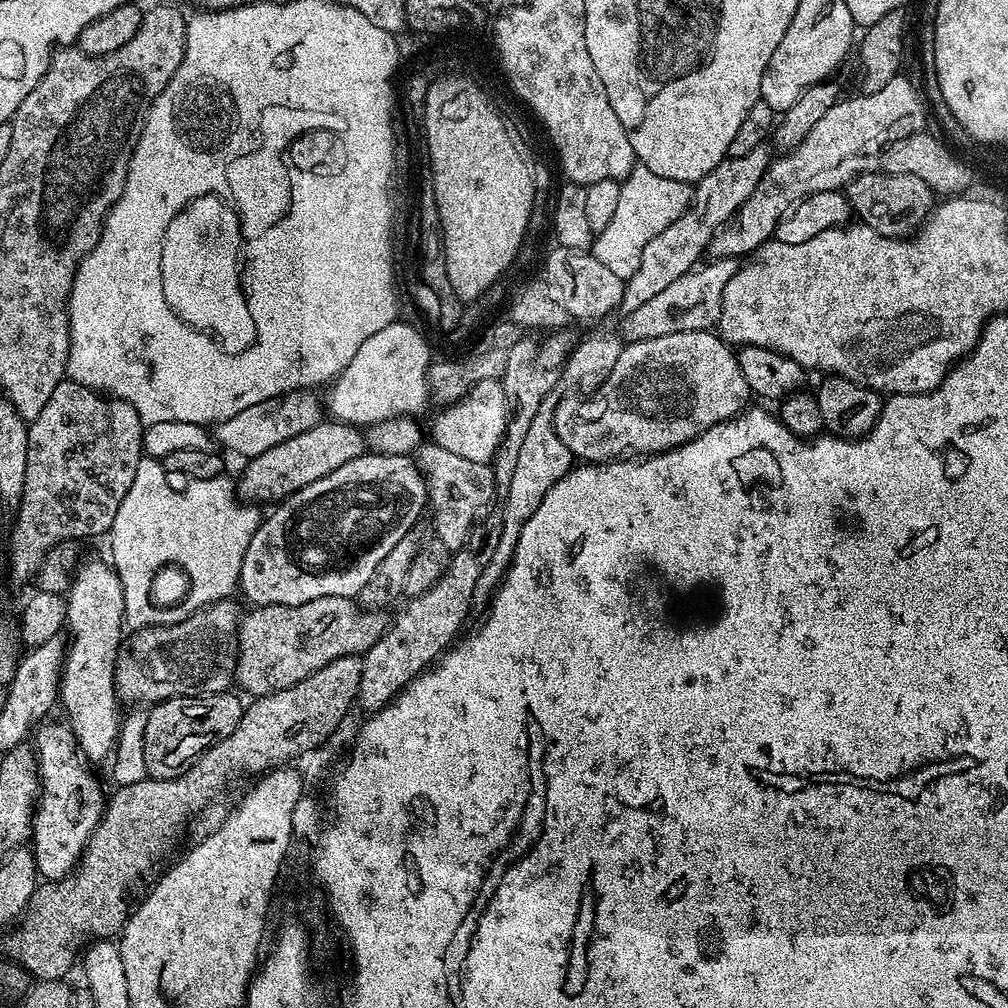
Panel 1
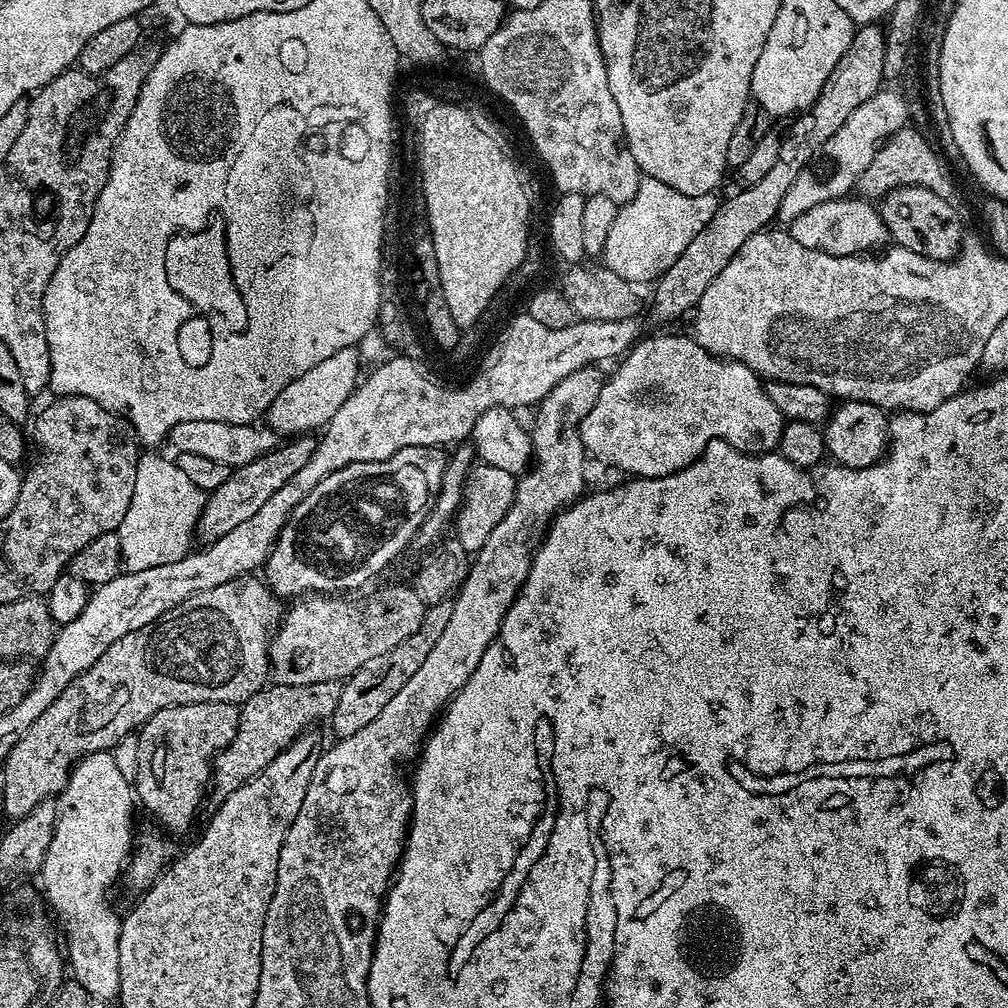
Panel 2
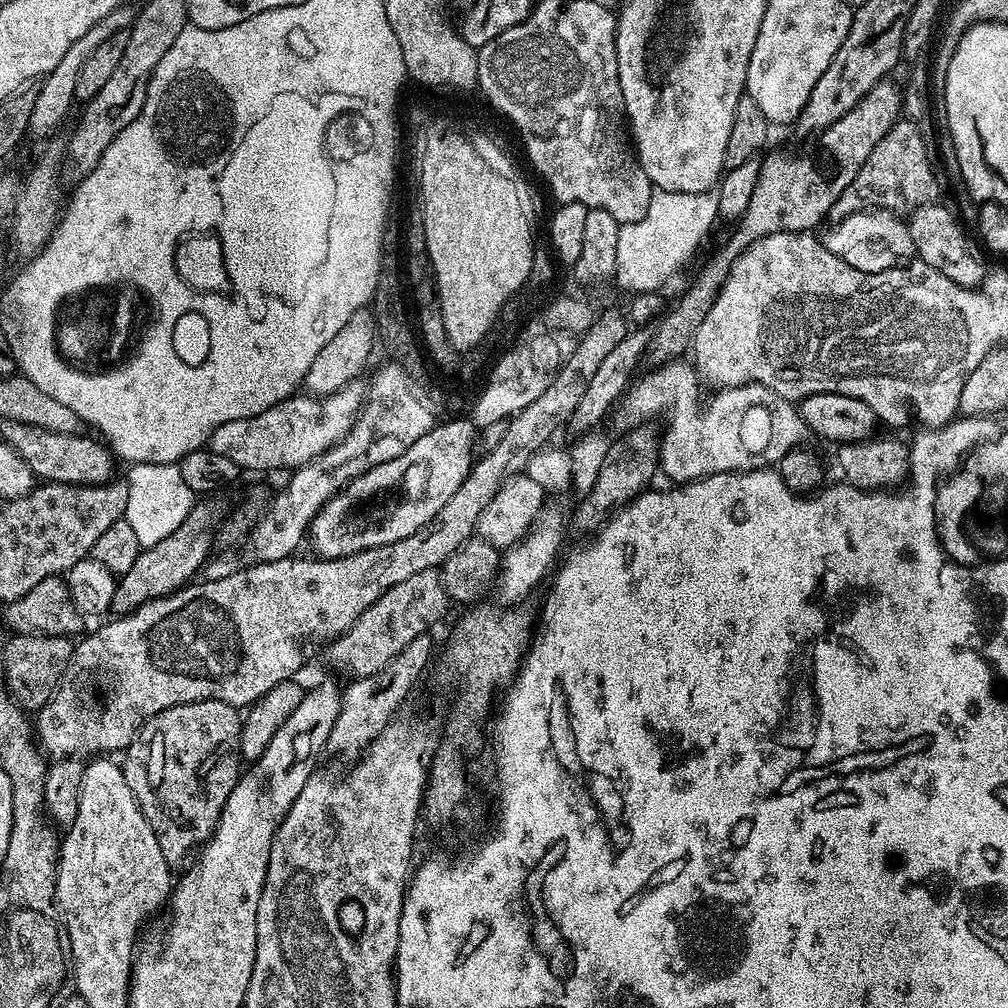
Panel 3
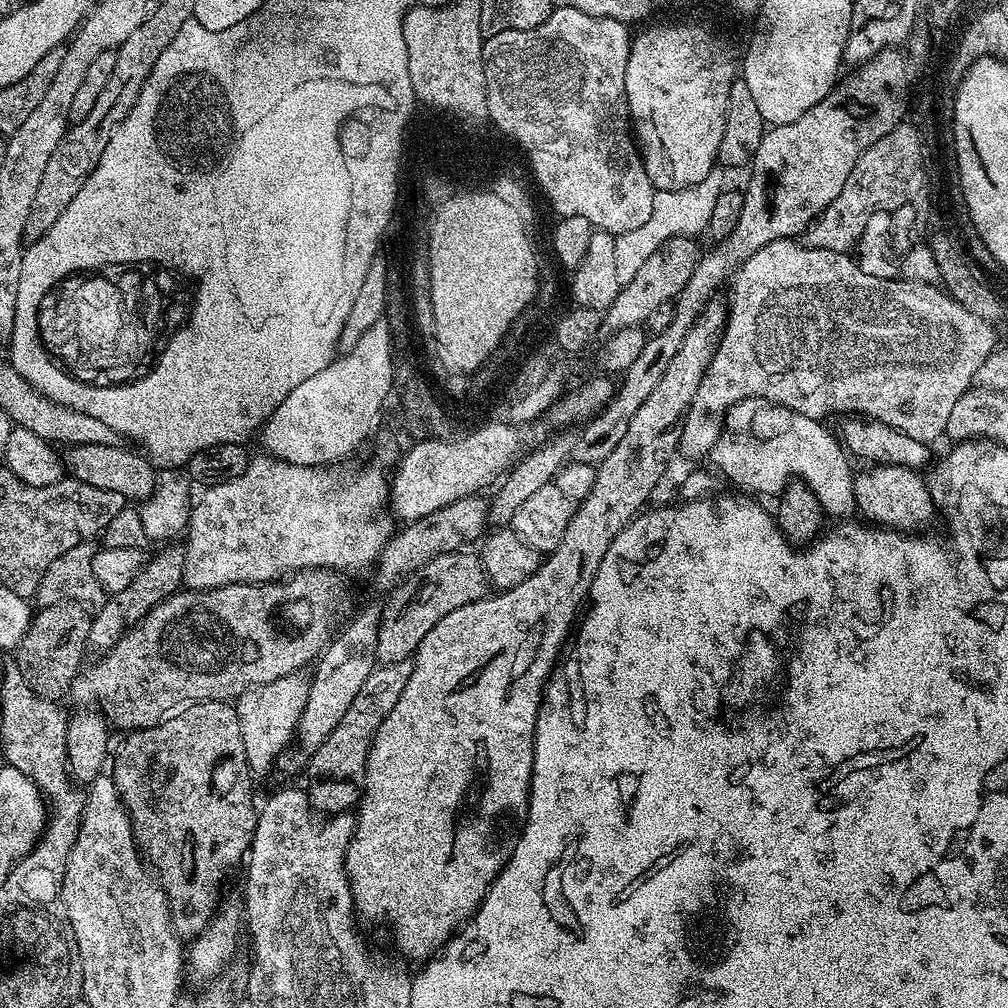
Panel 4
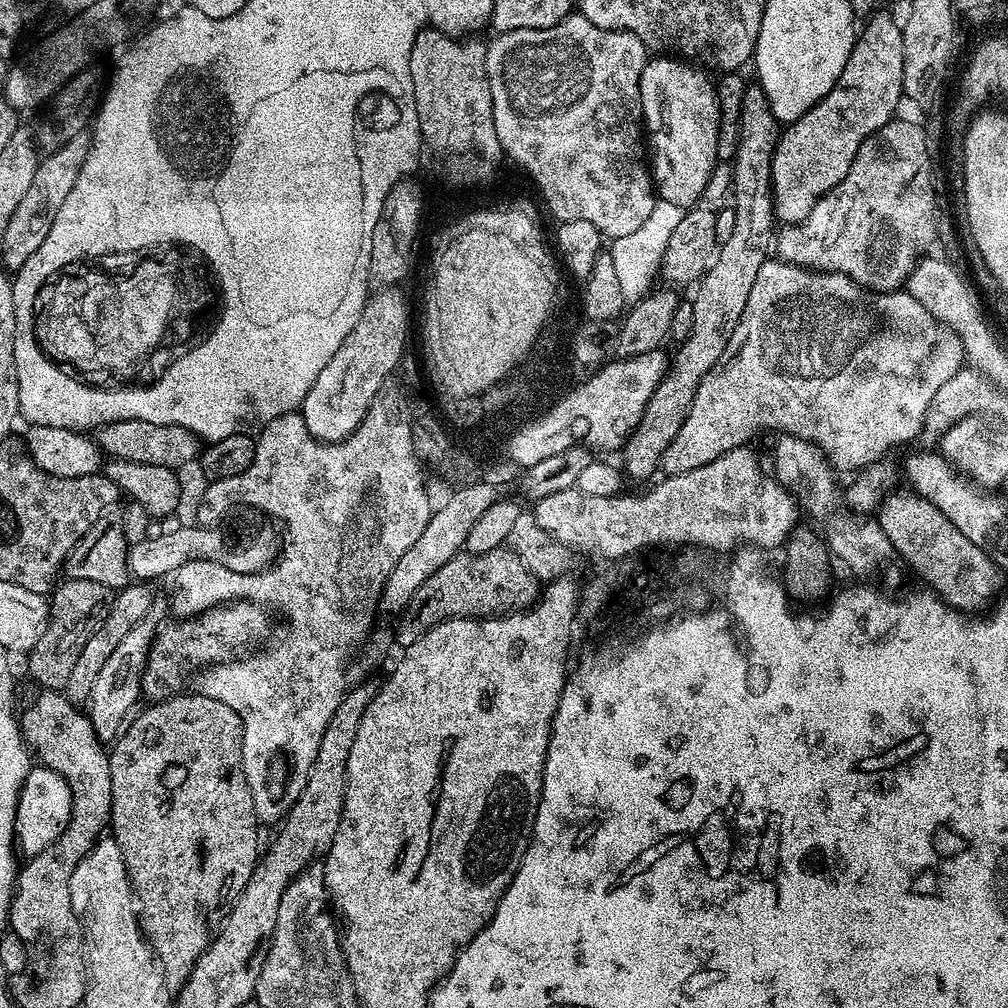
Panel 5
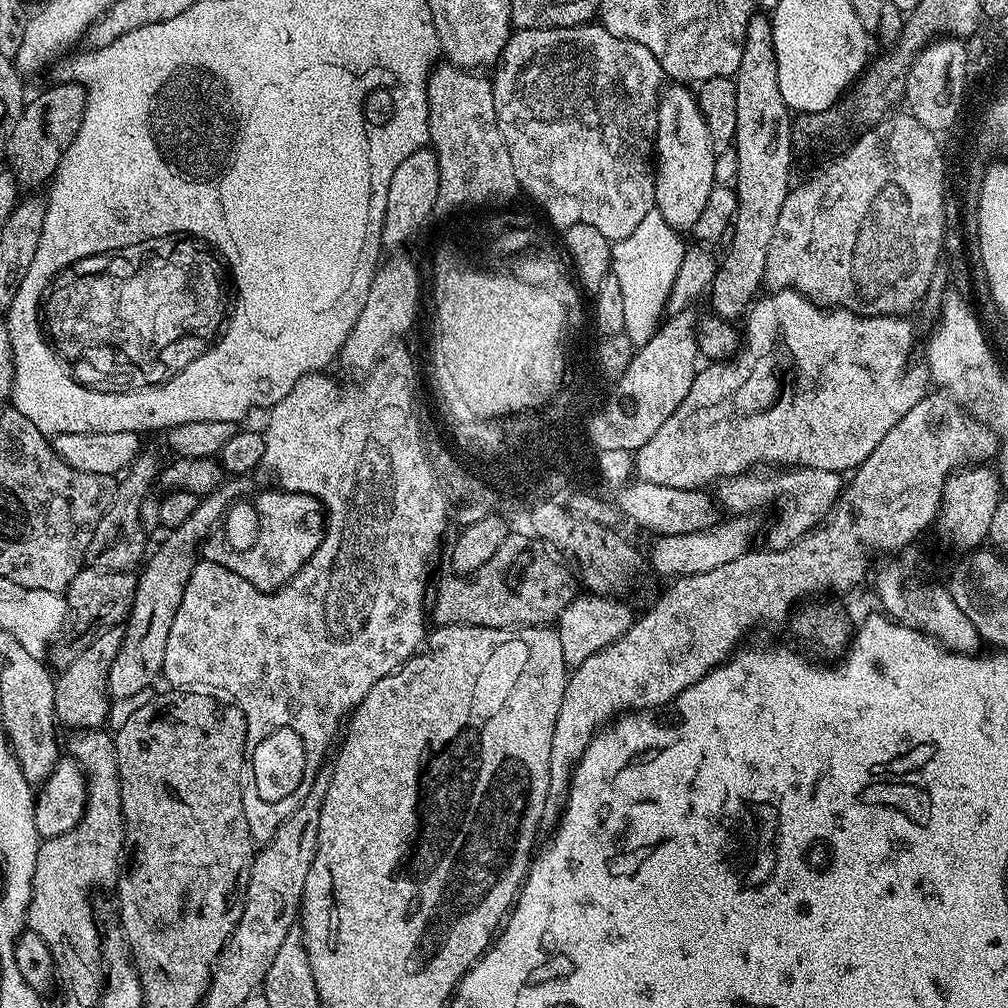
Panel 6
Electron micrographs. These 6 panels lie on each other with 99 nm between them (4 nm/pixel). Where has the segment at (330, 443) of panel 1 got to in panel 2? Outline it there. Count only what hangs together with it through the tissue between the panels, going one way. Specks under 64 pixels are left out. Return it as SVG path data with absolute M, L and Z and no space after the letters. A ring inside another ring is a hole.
M304 434L299 438L289 439L279 446L271 448L266 454L254 458L254 462L246 462L246 466L232 469L230 478L218 486L218 490L207 493L204 509L200 511L200 517L196 523L195 539L201 545L213 544L222 534L230 534L242 522L254 518L260 507L265 504L306 462L310 462L310 456L316 449L316 440L311 435Z

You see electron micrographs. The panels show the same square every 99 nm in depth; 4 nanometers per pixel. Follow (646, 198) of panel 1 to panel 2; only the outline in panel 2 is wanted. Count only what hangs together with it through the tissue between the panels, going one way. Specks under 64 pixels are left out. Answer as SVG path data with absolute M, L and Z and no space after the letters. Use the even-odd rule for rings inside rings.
M644 176L638 186L638 194L634 194L634 198L630 198L630 202L620 205L614 223L610 226L610 235L606 238L606 246L602 253L603 266L628 280L632 285L642 286L642 284L648 283L651 285L660 279L661 274L667 268L674 266L678 254L682 254L682 250L686 250L686 246L690 246L694 234L698 234L698 230L702 230L702 226L706 226L706 222L710 222L710 218L714 218L717 203L716 192L707 192L697 196L680 194L678 190L666 186L666 182L658 182L658 178Z

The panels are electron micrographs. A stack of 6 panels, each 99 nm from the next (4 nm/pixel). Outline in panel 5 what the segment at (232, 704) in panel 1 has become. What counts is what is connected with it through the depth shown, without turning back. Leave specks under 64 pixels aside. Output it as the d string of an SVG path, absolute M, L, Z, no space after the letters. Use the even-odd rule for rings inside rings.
M173 694L167 700L148 706L148 709L136 721L133 719L121 731L108 752L110 794L112 795L110 834L118 842L118 850L122 850L122 862L128 871L134 899L138 905L140 927L143 928L148 943L152 946L160 970L164 974L164 983L172 990L179 989L181 984L188 981L193 966L208 949L216 929L220 927L221 920L227 916L233 902L242 894L246 882L252 876L252 871L255 870L258 863L258 851L256 852L258 821L254 802L250 798L250 786L246 786L246 774L242 762L242 722L238 718L238 714L234 714L234 710L230 710L230 706L226 706L214 698L199 694L184 695Z

